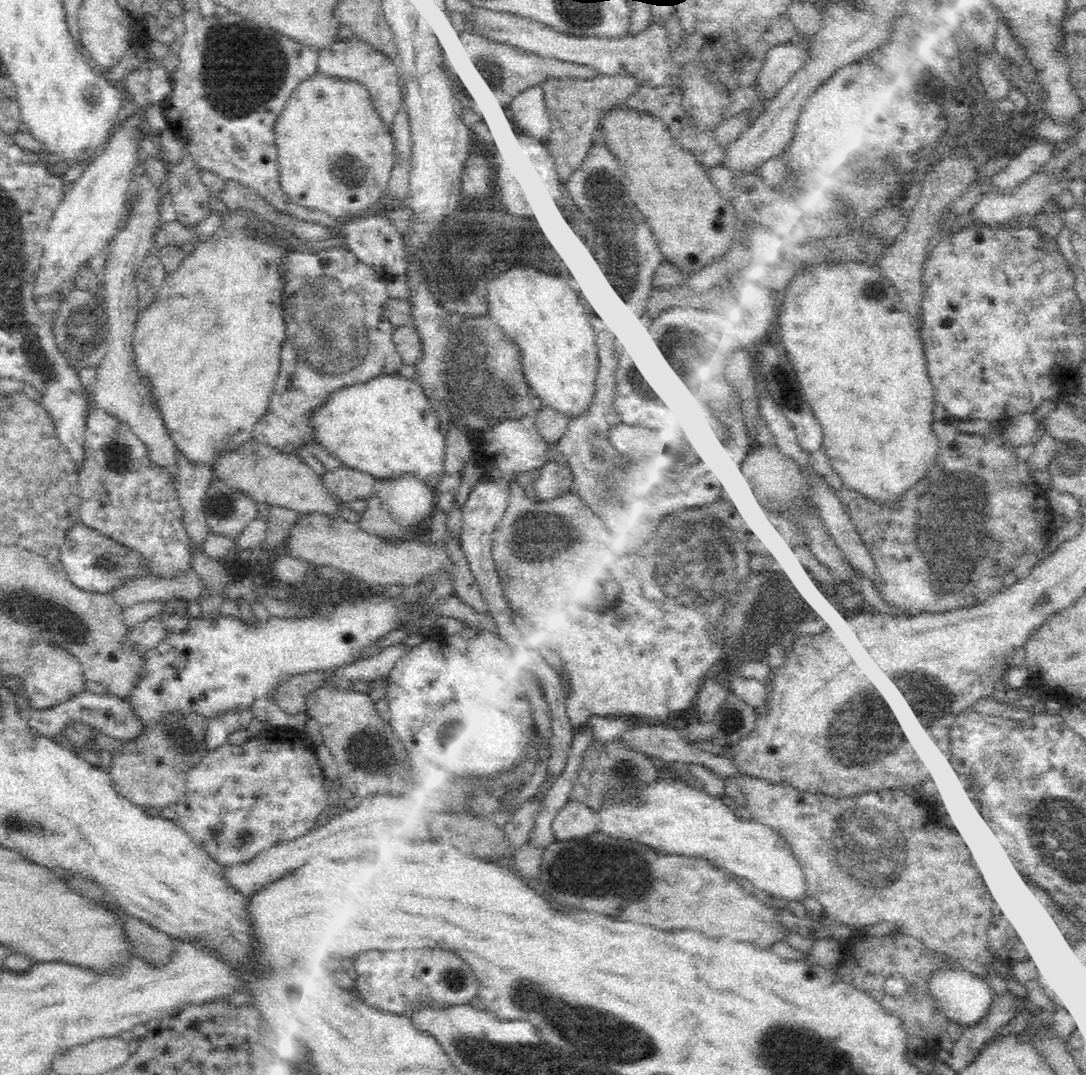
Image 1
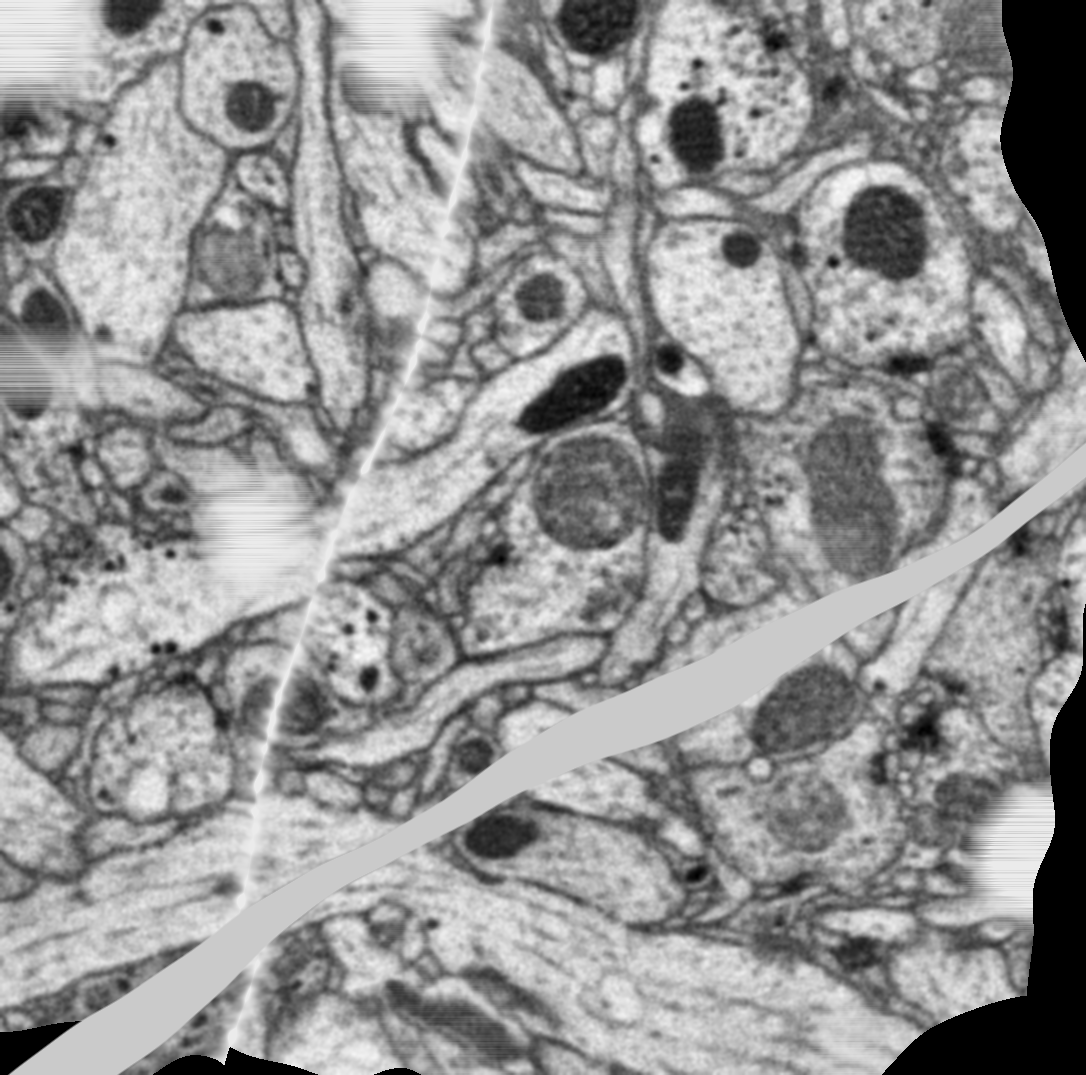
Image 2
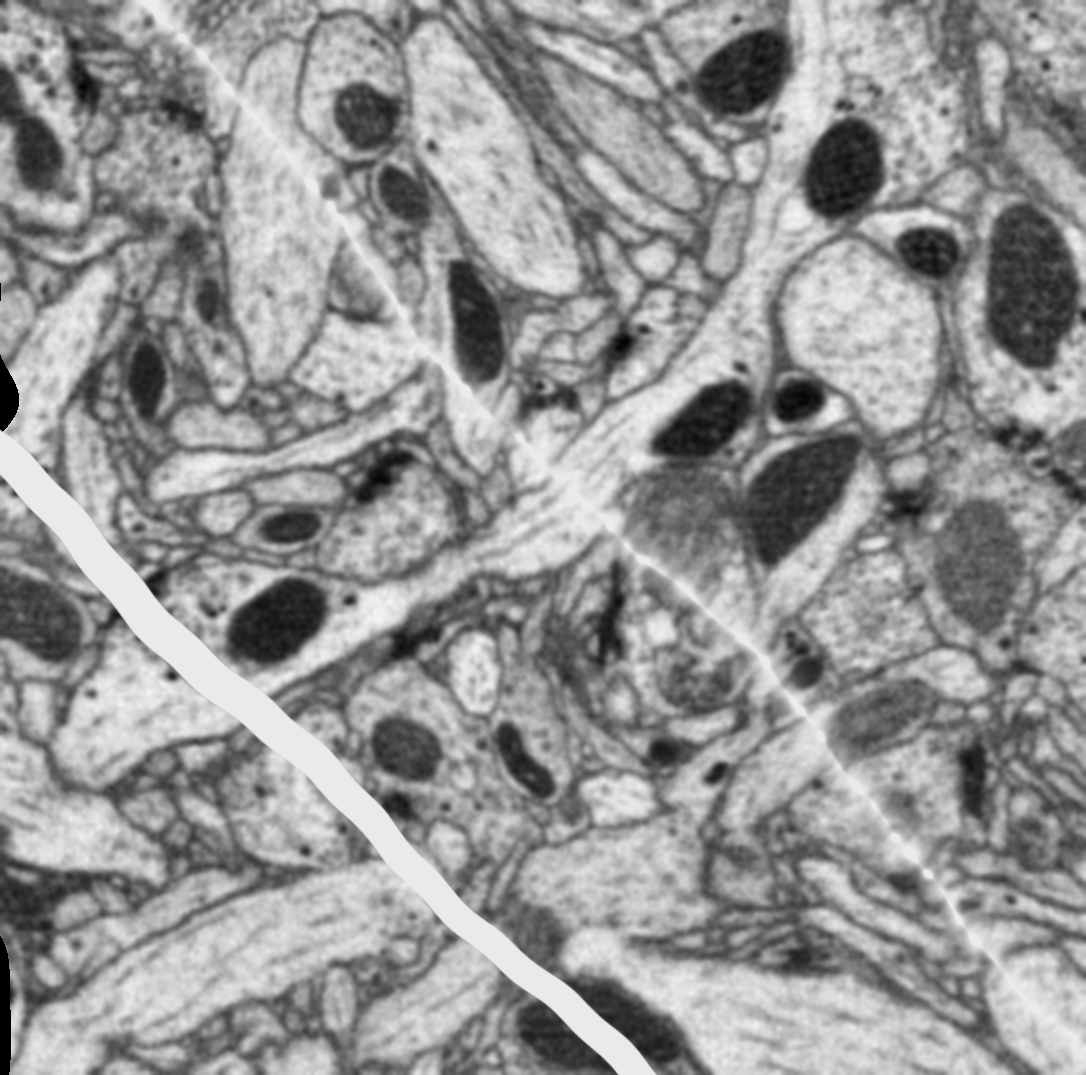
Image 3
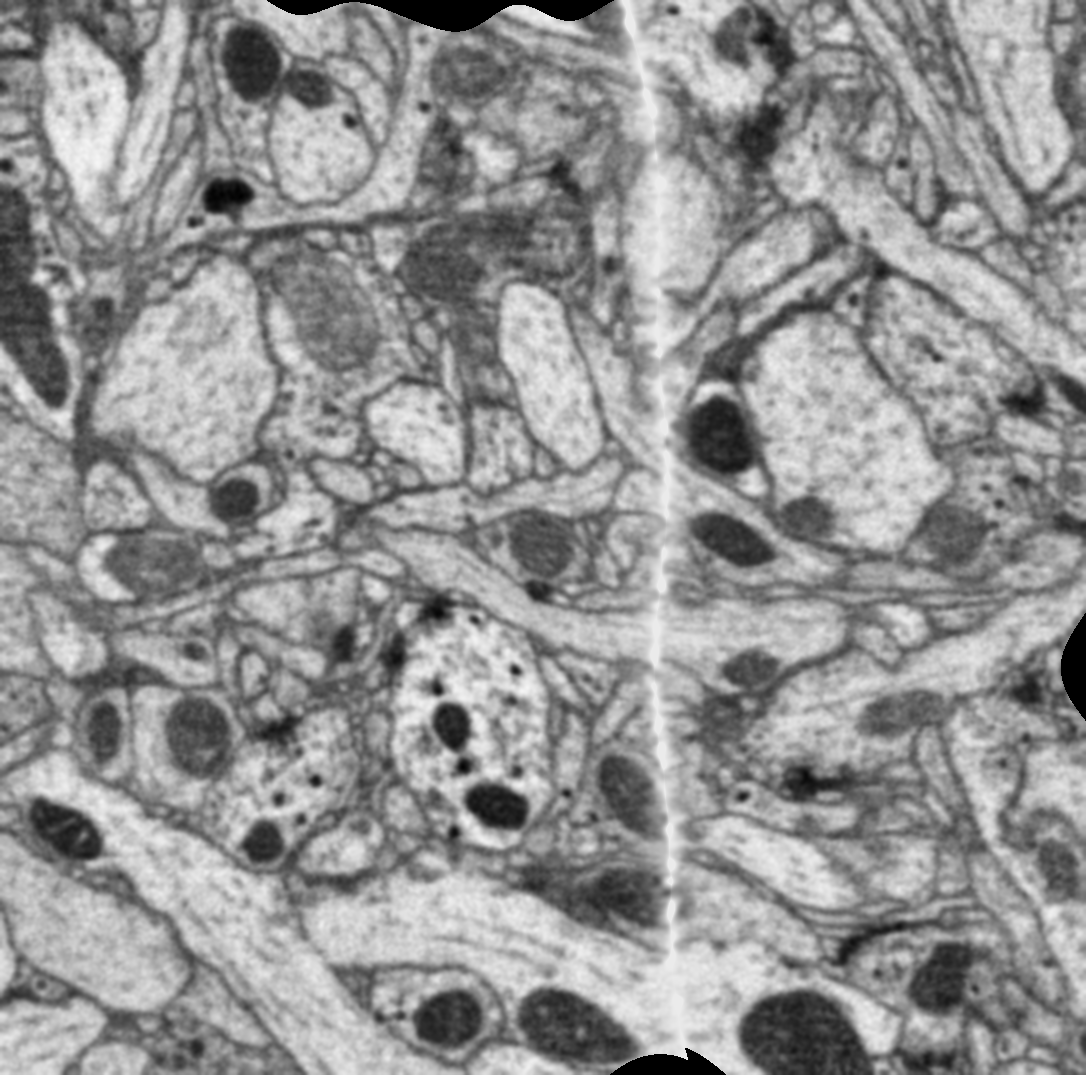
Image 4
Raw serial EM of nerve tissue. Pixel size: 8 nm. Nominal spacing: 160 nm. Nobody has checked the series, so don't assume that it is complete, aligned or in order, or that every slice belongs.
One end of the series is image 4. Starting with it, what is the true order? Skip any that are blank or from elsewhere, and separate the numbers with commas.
4, 1, 2, 3

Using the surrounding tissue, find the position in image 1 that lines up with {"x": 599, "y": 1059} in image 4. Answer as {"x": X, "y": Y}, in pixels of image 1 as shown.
{"x": 582, "y": 1045}

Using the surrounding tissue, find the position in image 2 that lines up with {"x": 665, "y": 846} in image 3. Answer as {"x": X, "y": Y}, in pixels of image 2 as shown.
{"x": 594, "y": 821}

